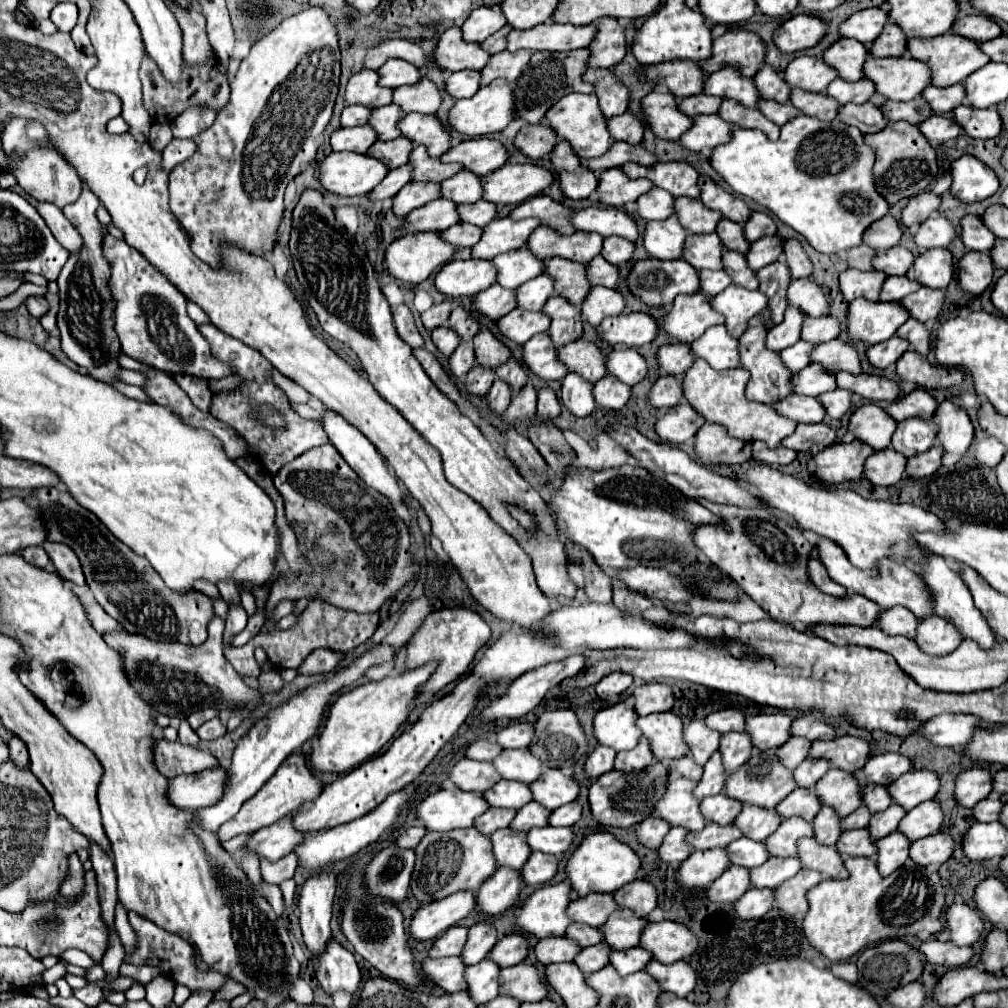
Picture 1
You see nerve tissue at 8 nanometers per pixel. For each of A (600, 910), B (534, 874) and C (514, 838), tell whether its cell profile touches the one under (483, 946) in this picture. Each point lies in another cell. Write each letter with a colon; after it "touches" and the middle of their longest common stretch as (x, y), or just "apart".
A: apart
B: apart
C: apart

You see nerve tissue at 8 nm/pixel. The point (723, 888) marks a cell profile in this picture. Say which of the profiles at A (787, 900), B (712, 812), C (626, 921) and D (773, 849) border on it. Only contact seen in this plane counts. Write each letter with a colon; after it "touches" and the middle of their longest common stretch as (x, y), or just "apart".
A: apart
B: apart
C: apart
D: apart

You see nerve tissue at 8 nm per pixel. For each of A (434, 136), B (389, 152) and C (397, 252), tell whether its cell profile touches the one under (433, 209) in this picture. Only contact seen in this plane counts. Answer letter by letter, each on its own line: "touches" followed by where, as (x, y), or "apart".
A: apart
B: apart
C: touches (418, 233)

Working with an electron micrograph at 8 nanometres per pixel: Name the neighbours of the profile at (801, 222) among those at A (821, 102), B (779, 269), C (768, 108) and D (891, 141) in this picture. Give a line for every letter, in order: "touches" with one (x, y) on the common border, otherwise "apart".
A: touches (817, 118)
B: apart
C: touches (790, 120)
D: touches (872, 171)

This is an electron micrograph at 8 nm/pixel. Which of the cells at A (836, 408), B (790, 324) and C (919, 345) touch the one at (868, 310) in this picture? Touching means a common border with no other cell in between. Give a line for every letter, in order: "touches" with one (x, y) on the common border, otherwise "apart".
A: apart
B: apart
C: touches (901, 324)

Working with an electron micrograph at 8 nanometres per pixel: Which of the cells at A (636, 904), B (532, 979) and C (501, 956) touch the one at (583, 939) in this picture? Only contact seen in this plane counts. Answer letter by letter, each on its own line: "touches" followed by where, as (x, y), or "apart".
A: apart
B: apart
C: apart

